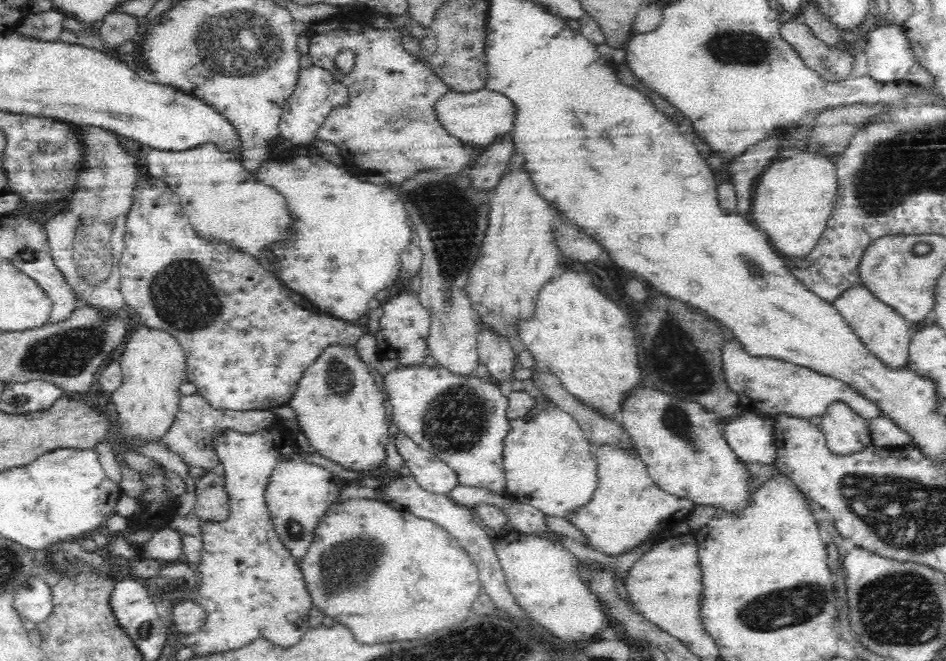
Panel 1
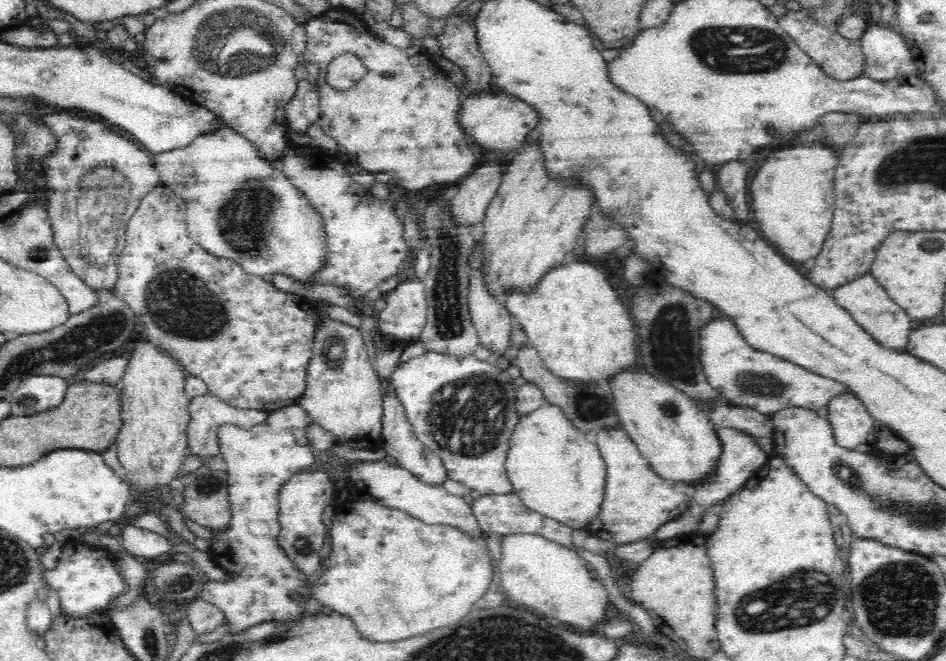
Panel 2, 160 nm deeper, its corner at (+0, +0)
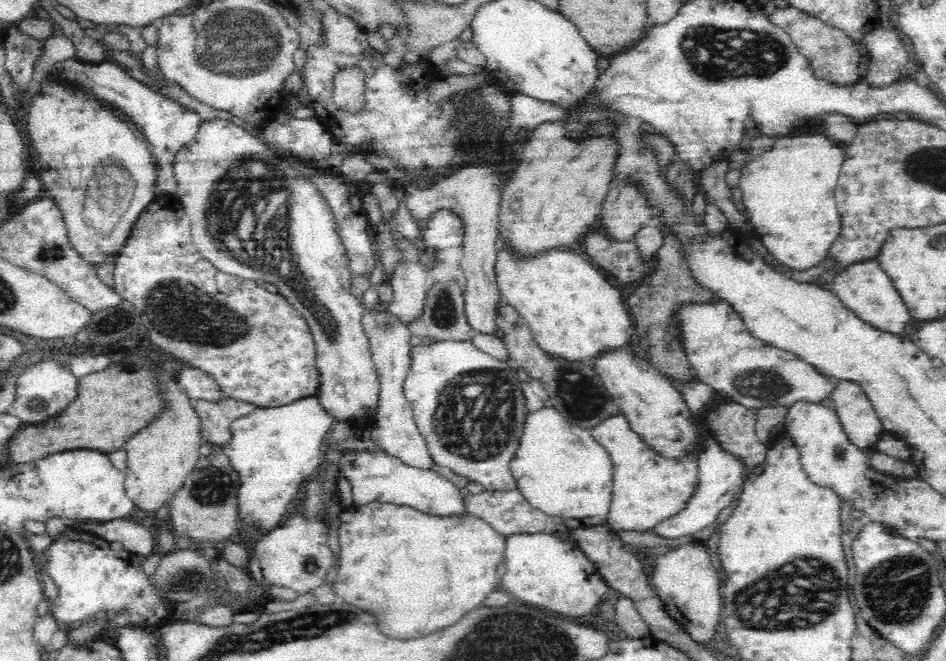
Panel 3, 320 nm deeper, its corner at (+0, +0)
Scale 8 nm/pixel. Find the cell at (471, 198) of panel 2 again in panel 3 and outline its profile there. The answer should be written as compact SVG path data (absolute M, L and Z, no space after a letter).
M448 208L437 210L421 232L420 238L428 247L429 253L436 249L463 246L465 238L462 215Z

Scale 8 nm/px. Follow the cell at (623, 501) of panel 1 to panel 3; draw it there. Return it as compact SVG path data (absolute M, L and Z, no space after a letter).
M621 413L603 420L590 431L596 442L606 448L614 464L612 498L604 522L608 530L652 532L654 526L684 510L697 487L698 456L686 456L676 462L656 458L657 454L642 442Z

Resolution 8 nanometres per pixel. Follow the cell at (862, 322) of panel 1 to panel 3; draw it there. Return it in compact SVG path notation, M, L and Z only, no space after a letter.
M875 258L871 261L856 262L855 265L840 269L836 272L833 282L833 293L860 320L885 333L904 334L911 314Z

